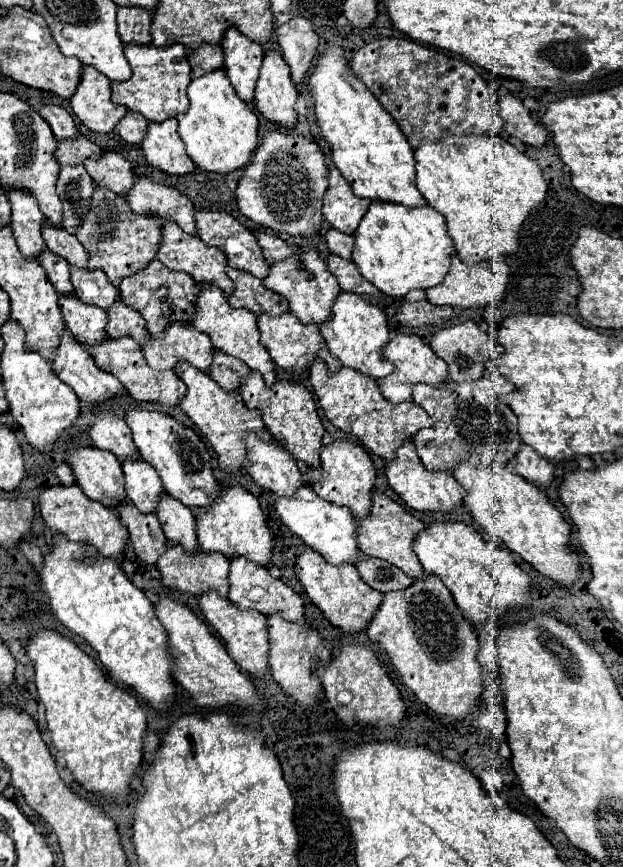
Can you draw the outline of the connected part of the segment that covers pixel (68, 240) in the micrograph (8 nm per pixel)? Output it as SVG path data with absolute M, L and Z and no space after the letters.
M44 220L42 238L50 252L60 254L62 258L66 258L70 264L74 264L78 268L86 268L88 256L86 256L86 250L82 248L82 244L76 240L76 236L68 234L64 228L54 228L54 224Z

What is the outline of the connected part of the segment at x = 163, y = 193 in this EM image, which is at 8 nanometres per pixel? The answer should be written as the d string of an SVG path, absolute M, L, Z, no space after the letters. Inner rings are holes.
M138 176L126 192L126 202L138 214L154 214L180 224L188 234L196 234L194 228L194 204L176 188L154 182L148 176Z

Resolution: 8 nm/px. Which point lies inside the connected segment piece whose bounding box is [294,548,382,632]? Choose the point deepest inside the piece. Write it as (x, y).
(347, 602)

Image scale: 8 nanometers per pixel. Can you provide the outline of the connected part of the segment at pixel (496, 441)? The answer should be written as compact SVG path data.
M488 370L482 380L474 380L470 384L454 384L450 380L450 386L446 382L442 388L432 388L432 384L416 384L412 388L412 400L434 420L430 428L422 428L414 436L416 452L426 470L452 472L452 468L466 460L472 450L486 444L506 462L512 460L522 444L522 438L518 434L518 420L514 412L500 400L502 386L506 384L508 380L502 374Z

